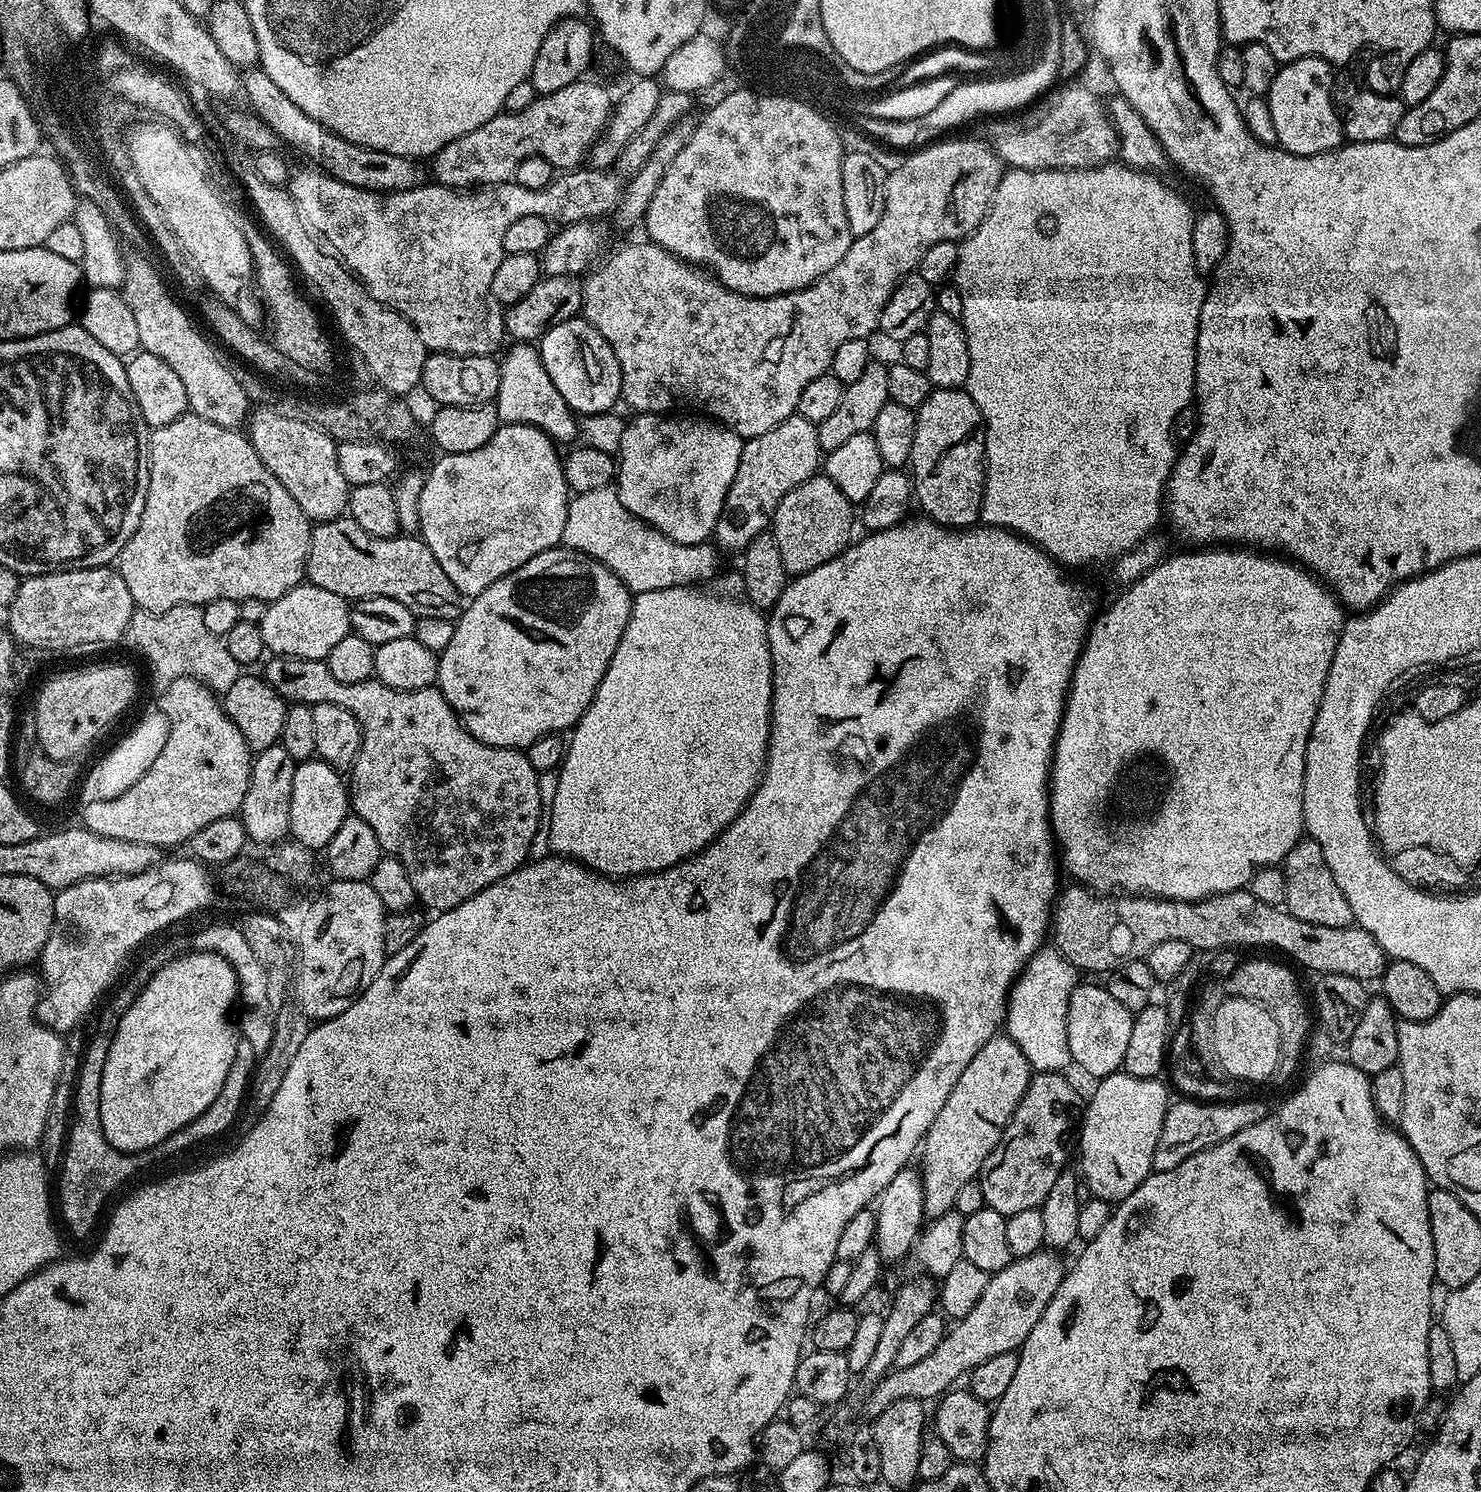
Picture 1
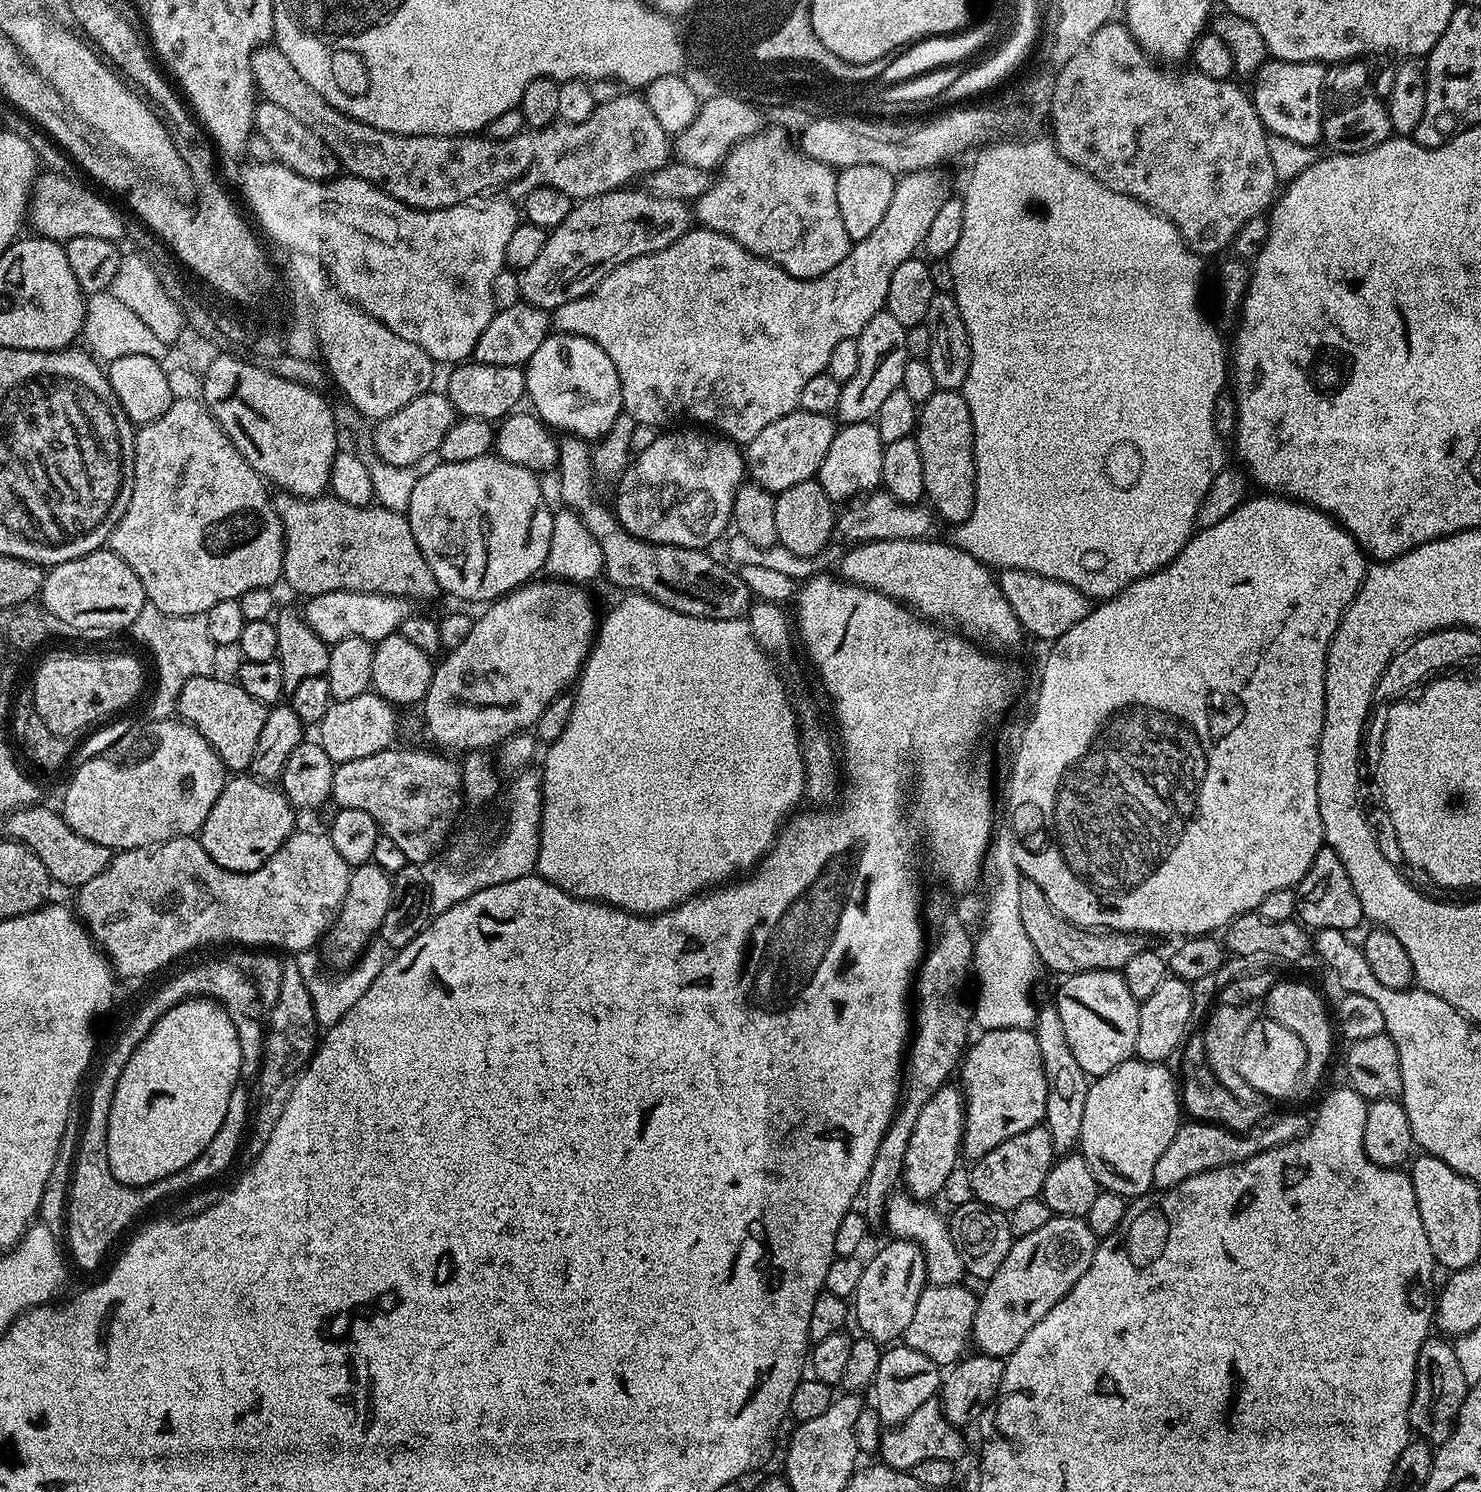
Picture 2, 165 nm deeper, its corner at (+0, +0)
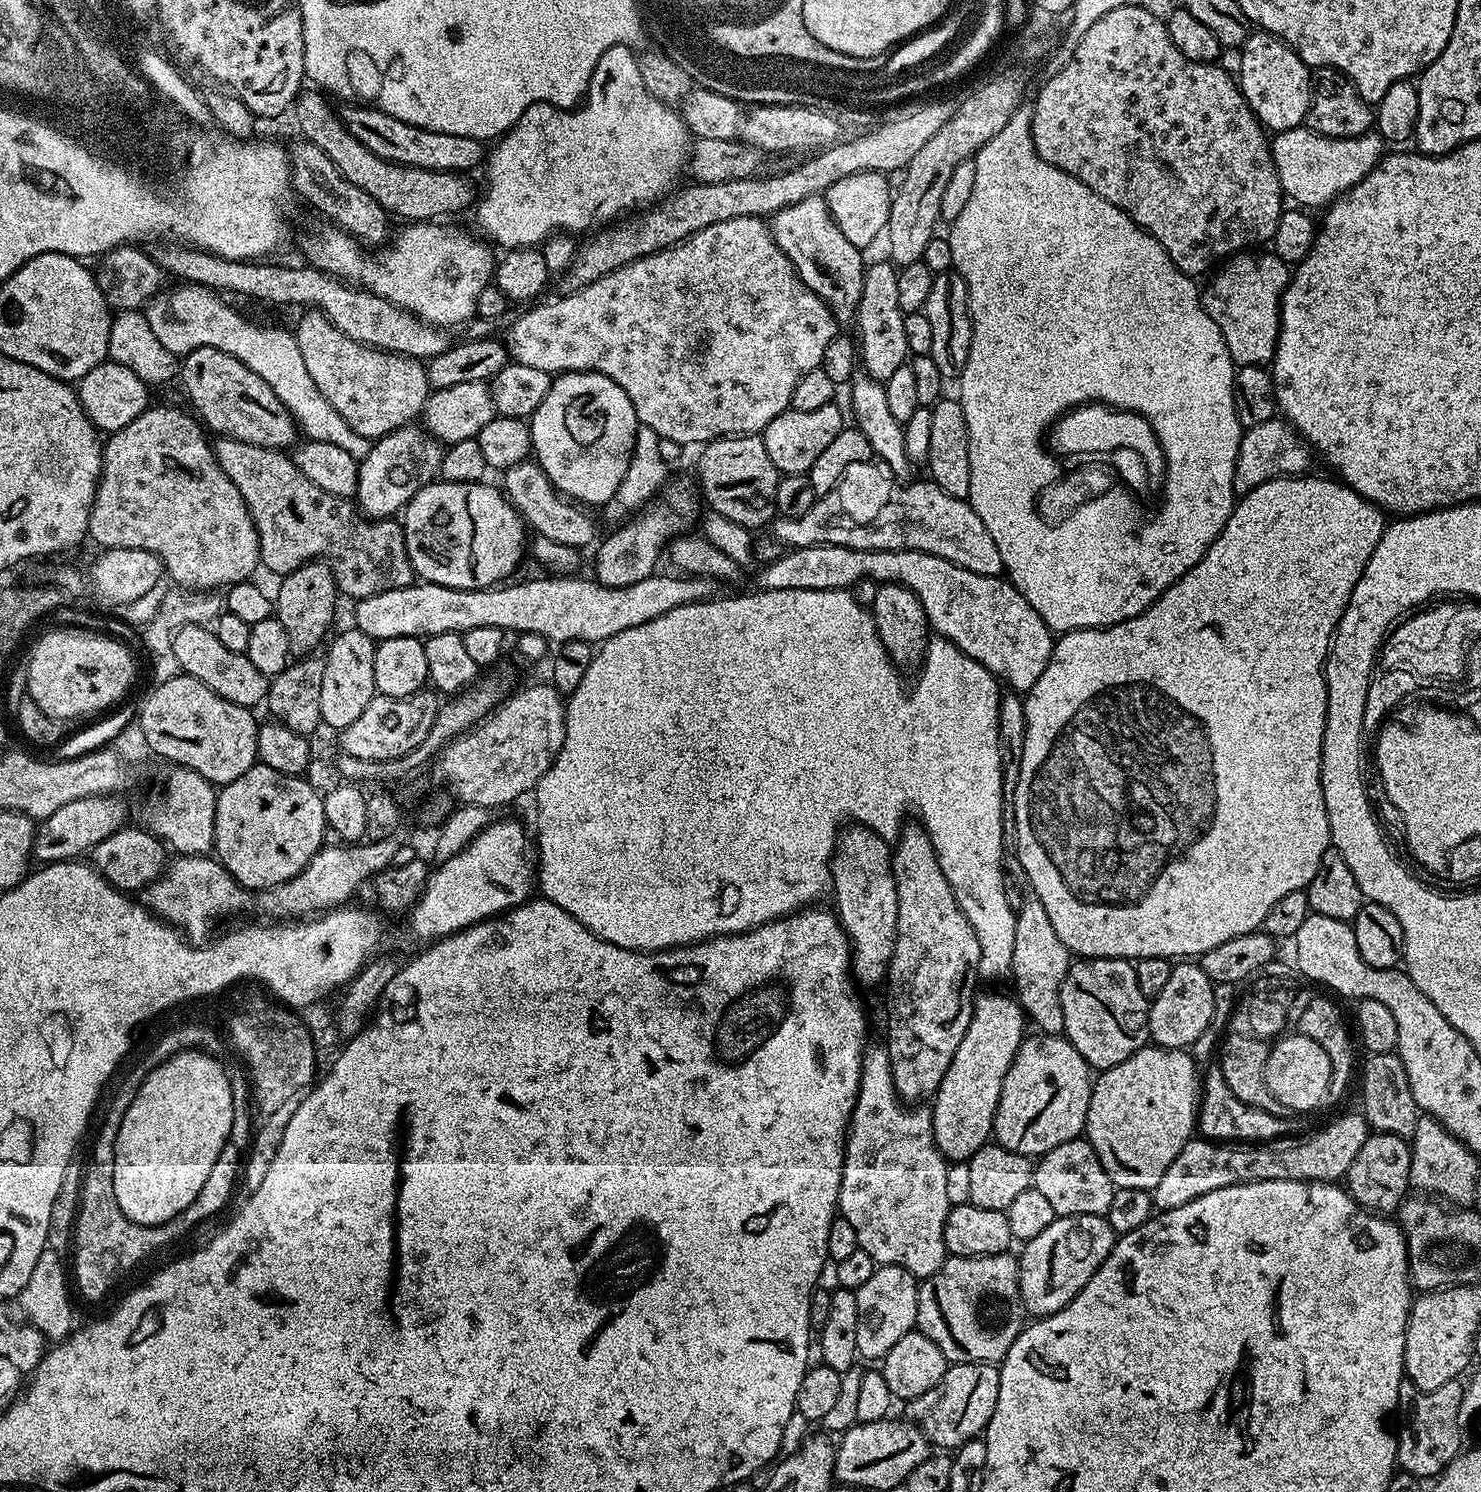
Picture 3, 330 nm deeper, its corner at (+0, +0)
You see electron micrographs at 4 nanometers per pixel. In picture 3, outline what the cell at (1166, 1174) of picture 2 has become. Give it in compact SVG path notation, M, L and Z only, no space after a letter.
M1359 1111L1349 1116L1340 1116L1317 1132L1305 1136L1293 1134L1279 1136L1276 1140L1248 1142L1241 1146L1236 1142L1217 1142L1203 1138L1193 1138L1182 1146L1178 1158L1170 1162L1162 1182L1151 1189L1153 1205L1159 1211L1178 1210L1210 1190L1222 1190L1222 1186L1234 1186L1246 1182L1266 1182L1267 1180L1327 1180L1339 1181L1347 1177L1351 1163L1370 1135L1368 1121Z

